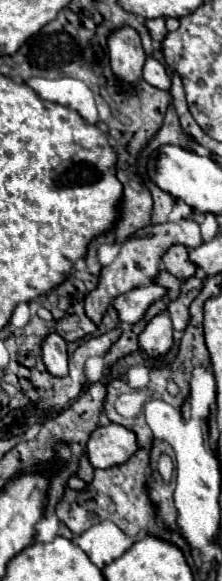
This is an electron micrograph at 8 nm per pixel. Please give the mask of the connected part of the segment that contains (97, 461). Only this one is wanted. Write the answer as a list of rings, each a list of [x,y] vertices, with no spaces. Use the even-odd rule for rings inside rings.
[[[119,424],[95,428],[87,442],[87,456],[93,468],[111,468],[123,464],[135,450],[135,434]]]

